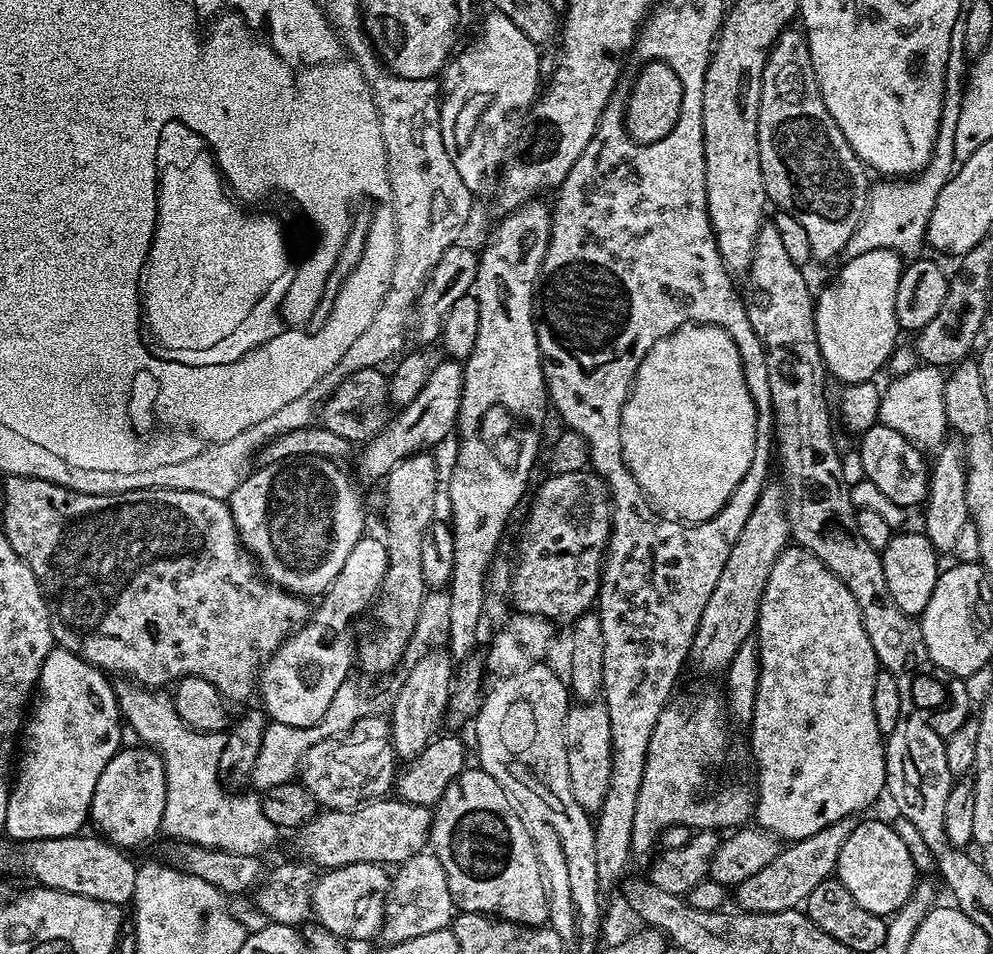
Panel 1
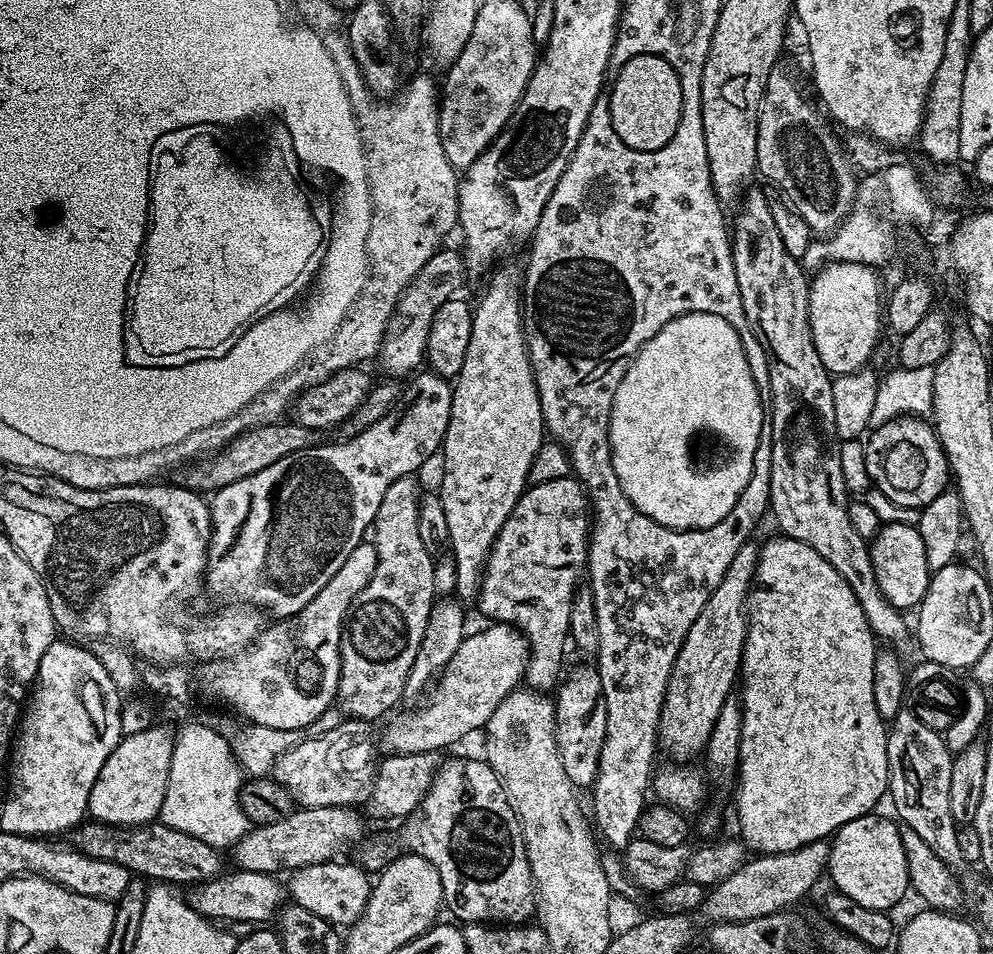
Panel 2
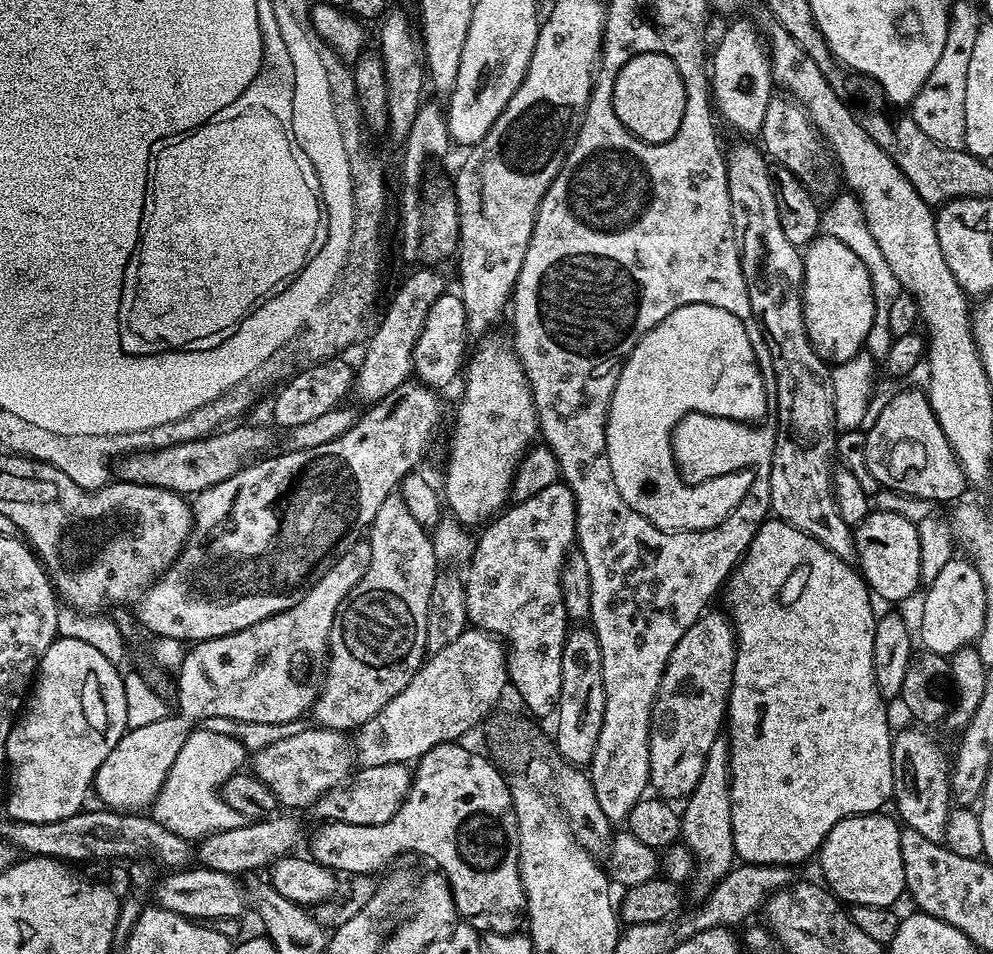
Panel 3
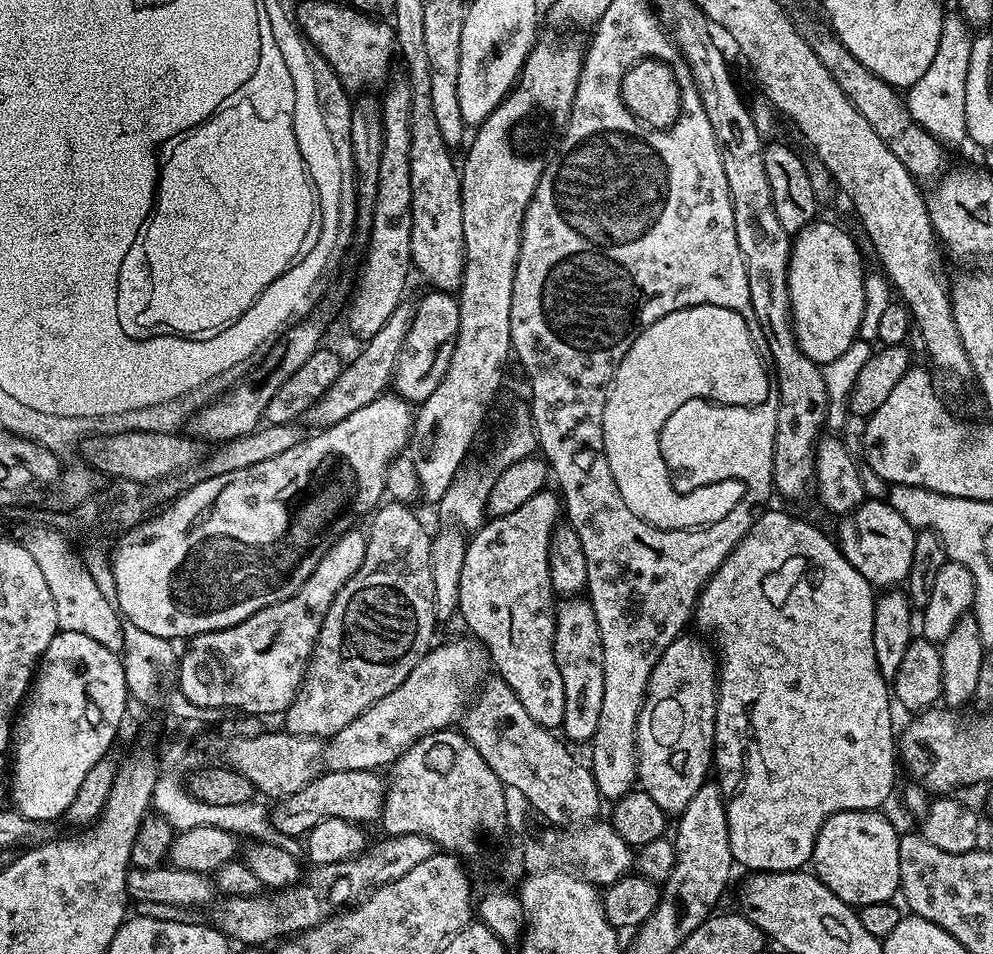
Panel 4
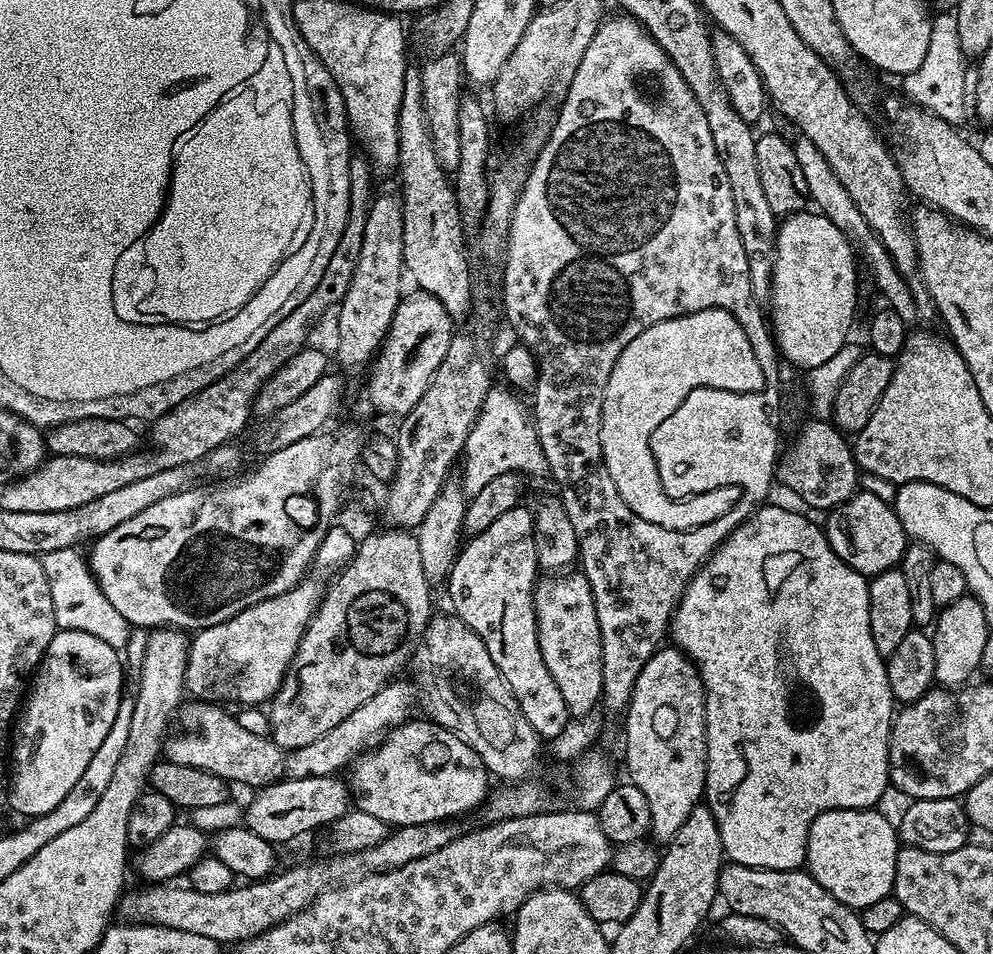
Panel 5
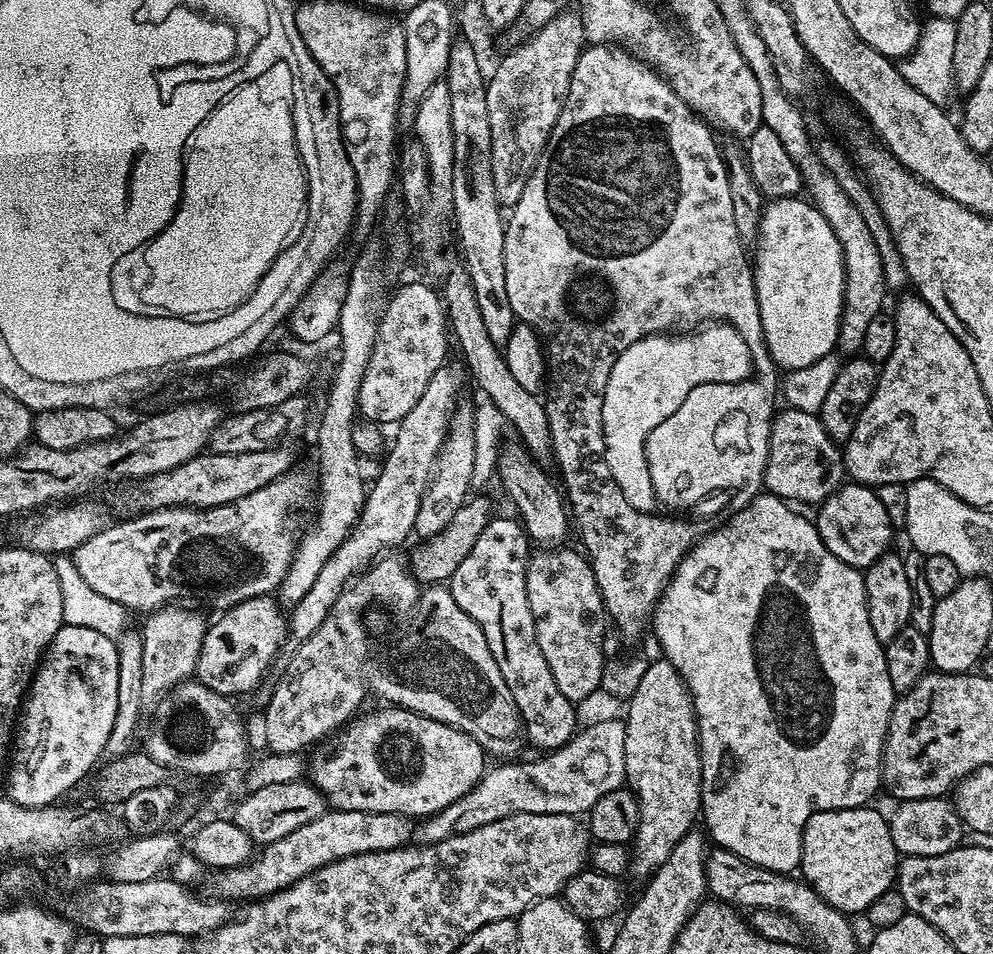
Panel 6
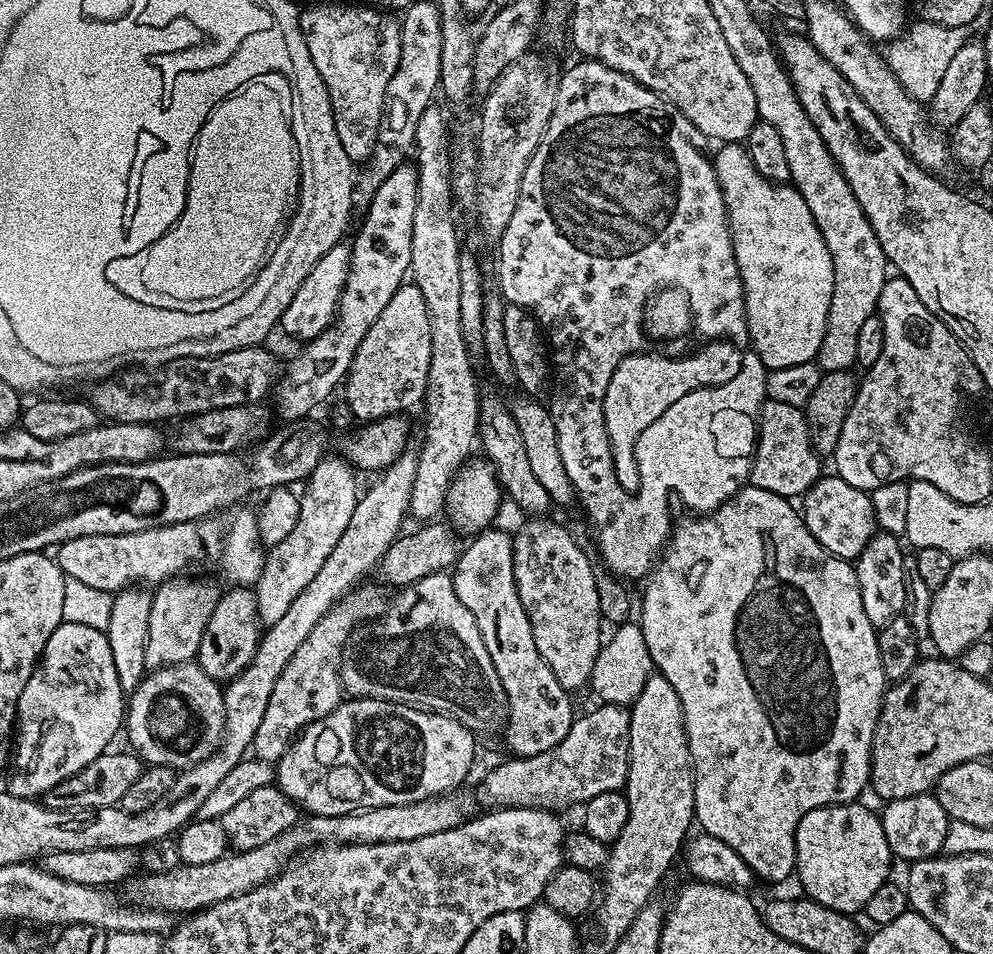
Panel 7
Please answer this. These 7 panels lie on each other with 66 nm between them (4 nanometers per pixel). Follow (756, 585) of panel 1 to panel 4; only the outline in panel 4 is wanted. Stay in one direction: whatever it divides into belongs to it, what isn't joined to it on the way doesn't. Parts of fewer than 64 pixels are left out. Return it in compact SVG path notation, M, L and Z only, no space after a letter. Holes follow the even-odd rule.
M682 634L662 650L662 658L650 674L636 727L639 787L672 818L686 810L690 798L709 779L716 743L718 656L707 639L688 635Z

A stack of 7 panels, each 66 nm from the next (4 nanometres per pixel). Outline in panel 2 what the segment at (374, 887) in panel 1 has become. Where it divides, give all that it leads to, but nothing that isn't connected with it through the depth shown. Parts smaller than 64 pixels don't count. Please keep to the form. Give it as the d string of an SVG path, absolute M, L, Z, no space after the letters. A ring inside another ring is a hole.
M327 860L325 864L311 864L295 869L287 877L289 880L286 880L286 892L291 903L302 906L302 910L318 914L318 918L327 920L333 926L351 926L364 912L366 902L372 893L373 881L359 863L340 863L336 860Z

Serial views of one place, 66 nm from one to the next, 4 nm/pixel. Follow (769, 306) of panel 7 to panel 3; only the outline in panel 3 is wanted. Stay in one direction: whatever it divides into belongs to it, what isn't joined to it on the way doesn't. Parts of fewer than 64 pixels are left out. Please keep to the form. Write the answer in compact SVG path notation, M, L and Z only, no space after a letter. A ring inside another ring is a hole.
M820 234L803 249L804 321L814 350L829 365L846 363L865 347L874 322L870 274L858 255L836 237Z

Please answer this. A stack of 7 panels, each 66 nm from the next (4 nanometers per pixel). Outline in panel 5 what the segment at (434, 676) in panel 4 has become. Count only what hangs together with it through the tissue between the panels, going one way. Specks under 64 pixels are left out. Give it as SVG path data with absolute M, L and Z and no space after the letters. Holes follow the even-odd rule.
M398 678L386 684L382 690L358 706L353 714L344 718L338 726L328 730L322 738L315 739L307 746L291 749L285 755L285 773L290 778L330 776L339 773L355 761L357 756L371 751L388 734L389 730L407 721L416 706L416 690L413 683Z

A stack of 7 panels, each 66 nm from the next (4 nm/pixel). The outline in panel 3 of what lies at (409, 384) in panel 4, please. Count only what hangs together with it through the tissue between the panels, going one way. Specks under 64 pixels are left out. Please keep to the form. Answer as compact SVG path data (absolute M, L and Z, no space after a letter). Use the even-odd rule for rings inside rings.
M449 290L438 298L438 302L434 302L434 306L430 306L430 314L426 314L426 326L422 326L422 334L418 334L418 342L412 355L415 379L433 390L446 387L456 375L456 379L461 375L466 364L466 353L469 351L468 343L470 337L466 306L462 306L455 291Z

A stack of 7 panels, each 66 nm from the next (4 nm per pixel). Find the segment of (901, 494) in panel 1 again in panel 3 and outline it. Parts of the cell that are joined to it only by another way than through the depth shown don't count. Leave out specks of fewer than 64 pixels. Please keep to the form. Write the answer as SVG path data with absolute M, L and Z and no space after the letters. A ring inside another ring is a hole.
M923 391L893 395L866 433L866 466L881 489L929 502L961 499L966 489L964 471Z

